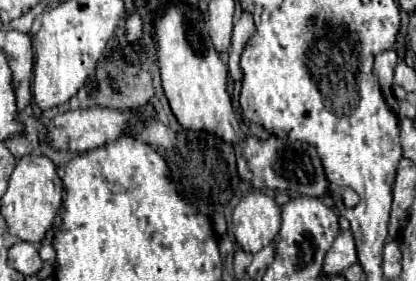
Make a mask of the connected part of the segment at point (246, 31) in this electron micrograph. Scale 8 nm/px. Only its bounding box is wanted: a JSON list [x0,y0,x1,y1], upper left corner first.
[230,17,254,81]

